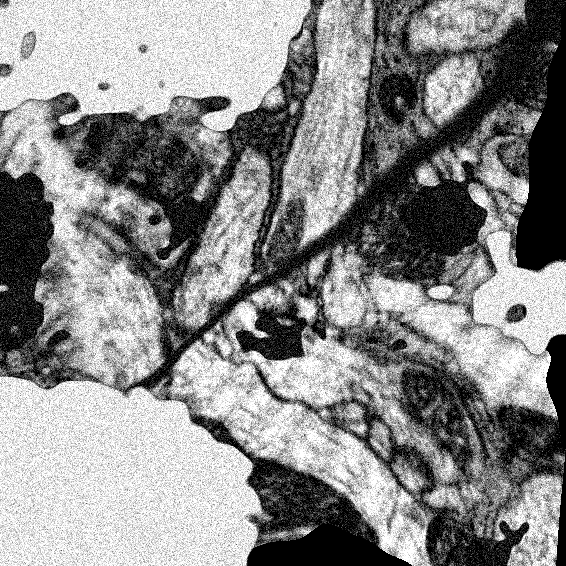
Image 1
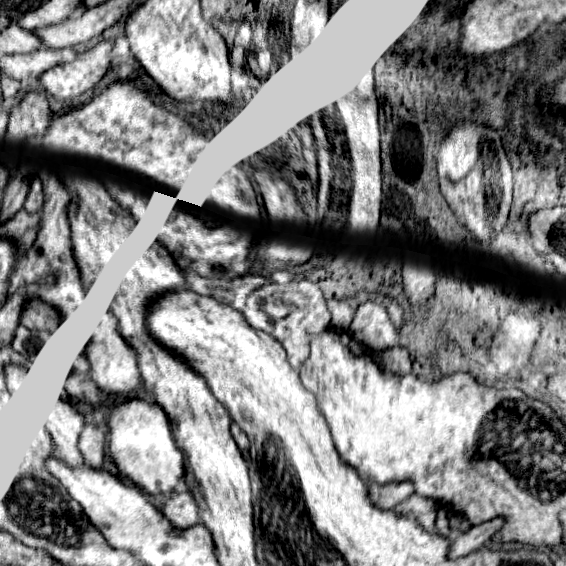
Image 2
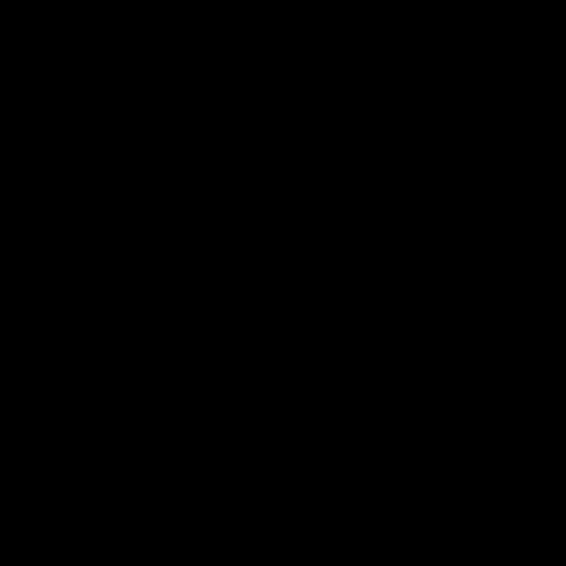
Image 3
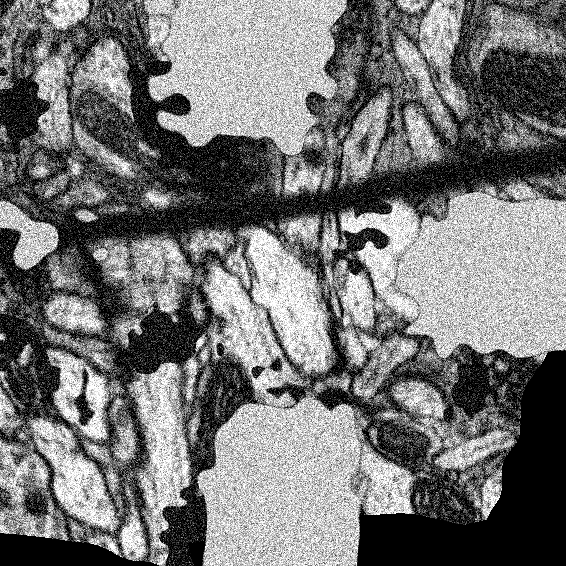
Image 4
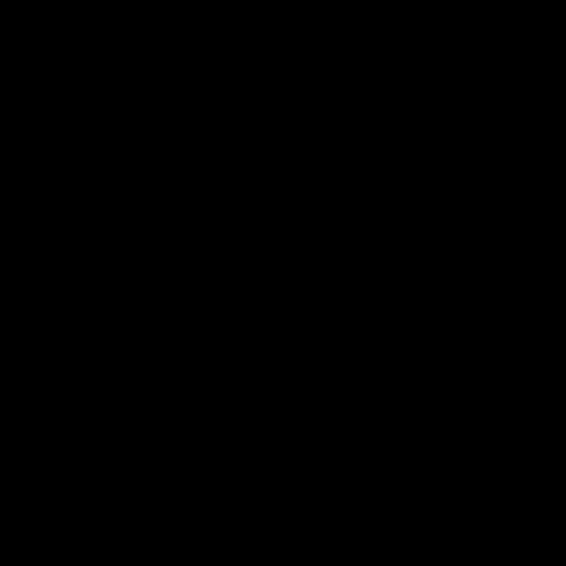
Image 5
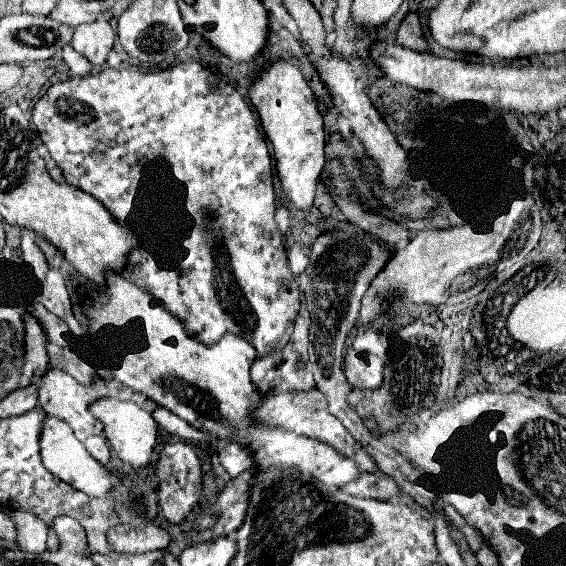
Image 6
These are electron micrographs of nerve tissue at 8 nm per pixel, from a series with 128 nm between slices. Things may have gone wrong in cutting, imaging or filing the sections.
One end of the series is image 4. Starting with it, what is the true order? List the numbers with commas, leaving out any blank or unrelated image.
4, 1, 2, 6

